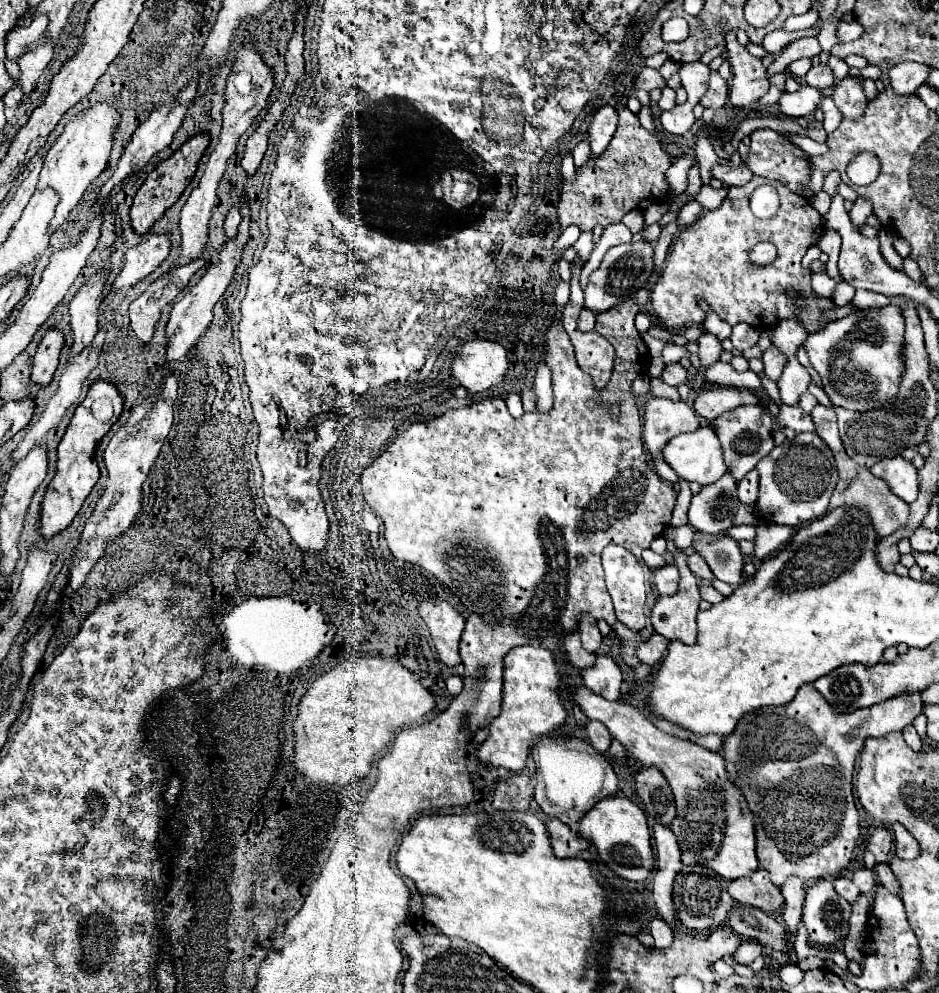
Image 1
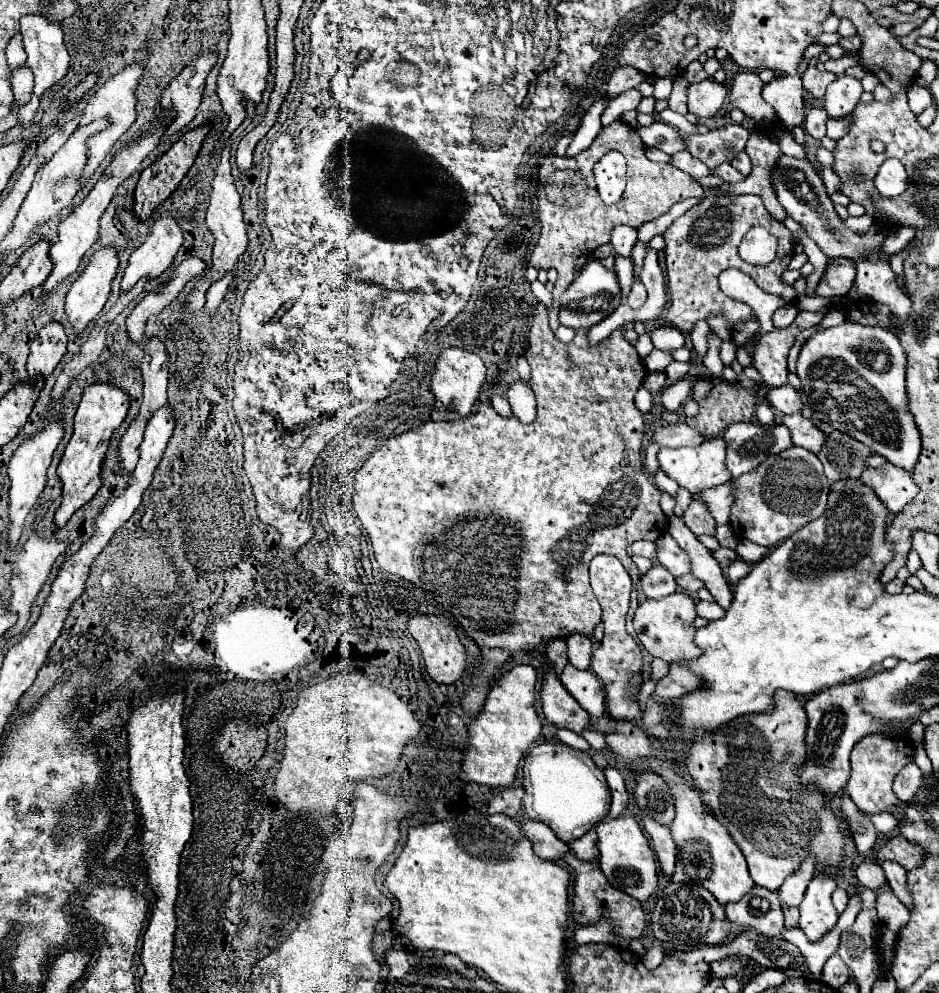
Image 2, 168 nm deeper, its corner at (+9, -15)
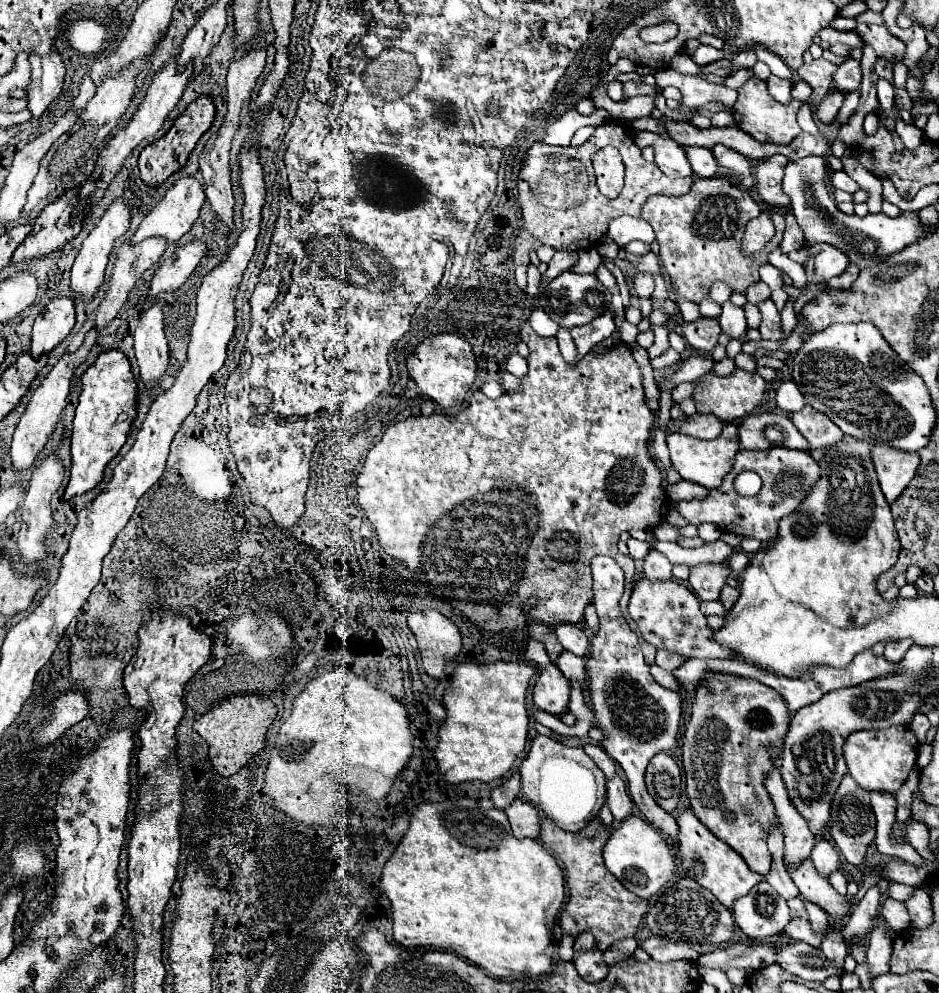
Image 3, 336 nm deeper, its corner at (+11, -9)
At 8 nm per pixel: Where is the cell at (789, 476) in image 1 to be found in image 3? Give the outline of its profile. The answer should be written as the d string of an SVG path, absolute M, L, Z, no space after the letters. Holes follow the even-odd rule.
M765 449L765 451L737 451L735 465L723 479L723 485L719 489L713 489L709 497L705 499L693 499L683 501L673 507L679 509L679 513L693 525L701 523L713 523L721 531L735 533L741 537L753 537L759 541L771 541L777 537L779 521L787 515L791 515L801 501L811 493L815 483L821 477L819 463L811 457L809 451L797 451L797 449ZM741 471L755 471L763 479L763 487L755 497L739 497L733 489L733 479Z

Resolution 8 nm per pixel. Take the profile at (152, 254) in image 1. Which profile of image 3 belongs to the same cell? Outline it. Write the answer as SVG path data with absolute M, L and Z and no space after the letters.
M183 177L179 179L167 193L165 197L153 207L153 211L141 221L137 233L131 237L131 245L141 243L143 239L149 237L163 237L167 243L177 243L195 223L195 219L199 217L199 209L205 201L205 193L203 187L193 179L193 177Z

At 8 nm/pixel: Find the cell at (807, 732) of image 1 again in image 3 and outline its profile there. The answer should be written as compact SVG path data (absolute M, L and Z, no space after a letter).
M707 677L697 689L681 747L693 813L711 833L737 849L751 871L763 877L771 871L767 835L771 827L779 825L775 805L763 783L769 775L767 767L773 767L771 749L783 747L789 723L789 705L775 689L753 679Z

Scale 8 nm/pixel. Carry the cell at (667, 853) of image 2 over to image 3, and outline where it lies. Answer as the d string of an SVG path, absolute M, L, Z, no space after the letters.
M597 555L591 561L593 571L593 605L597 609L601 627L591 641L591 653L585 663L589 677L589 691L593 701L593 713L597 727L605 731L603 749L623 767L633 803L645 815L645 819L659 829L663 835L675 839L677 823L675 817L663 811L645 789L645 767L649 759L659 751L669 751L677 741L679 719L681 719L681 697L677 691L665 689L649 675L649 665L643 661L641 645L637 635L629 629L627 621L619 611L619 599L623 595L625 573L615 559Z

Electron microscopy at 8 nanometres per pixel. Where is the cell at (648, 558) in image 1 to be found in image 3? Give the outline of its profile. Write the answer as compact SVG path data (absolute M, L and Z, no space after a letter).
M629 539L627 541L627 547L629 547L629 555L633 559L645 559L645 555L649 553L651 545L645 543L645 541L637 541L637 539Z

